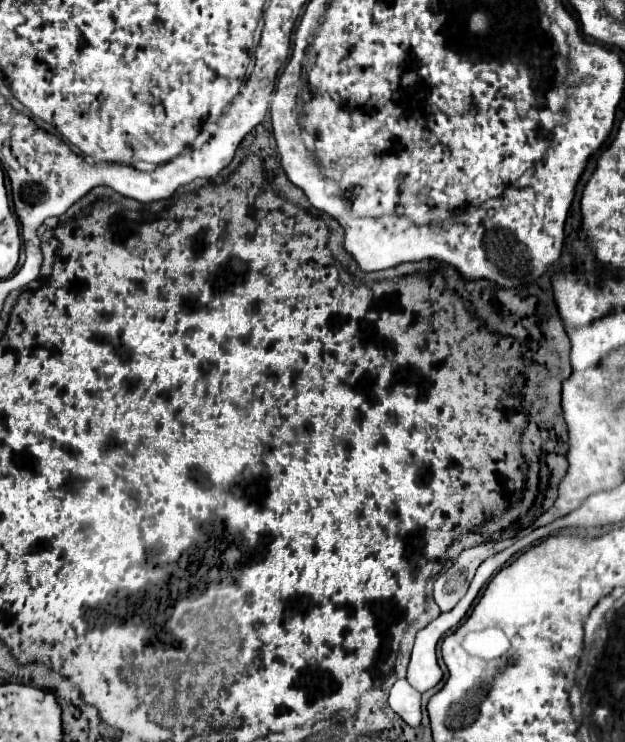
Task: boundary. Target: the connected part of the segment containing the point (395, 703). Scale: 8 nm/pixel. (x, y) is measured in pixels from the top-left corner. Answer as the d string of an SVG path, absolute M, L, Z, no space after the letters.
M406 678L398 680L398 682L392 686L390 698L388 698L388 706L390 706L408 726L418 726L420 720L422 720L422 712L420 712L420 692L414 690Z

